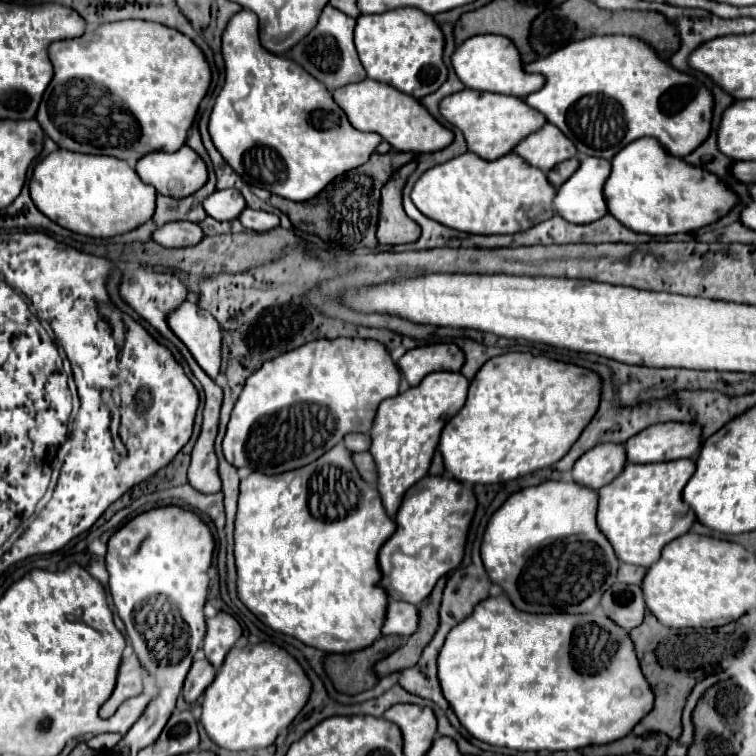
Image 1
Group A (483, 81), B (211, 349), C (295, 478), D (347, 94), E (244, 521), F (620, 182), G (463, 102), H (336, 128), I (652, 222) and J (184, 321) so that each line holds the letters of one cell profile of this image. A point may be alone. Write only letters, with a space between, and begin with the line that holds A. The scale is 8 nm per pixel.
A
B J
C E
D
F I
G
H

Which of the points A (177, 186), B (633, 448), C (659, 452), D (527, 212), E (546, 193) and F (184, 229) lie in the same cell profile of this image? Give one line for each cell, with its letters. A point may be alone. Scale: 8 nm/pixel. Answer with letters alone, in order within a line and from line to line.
A
B C
D E
F

